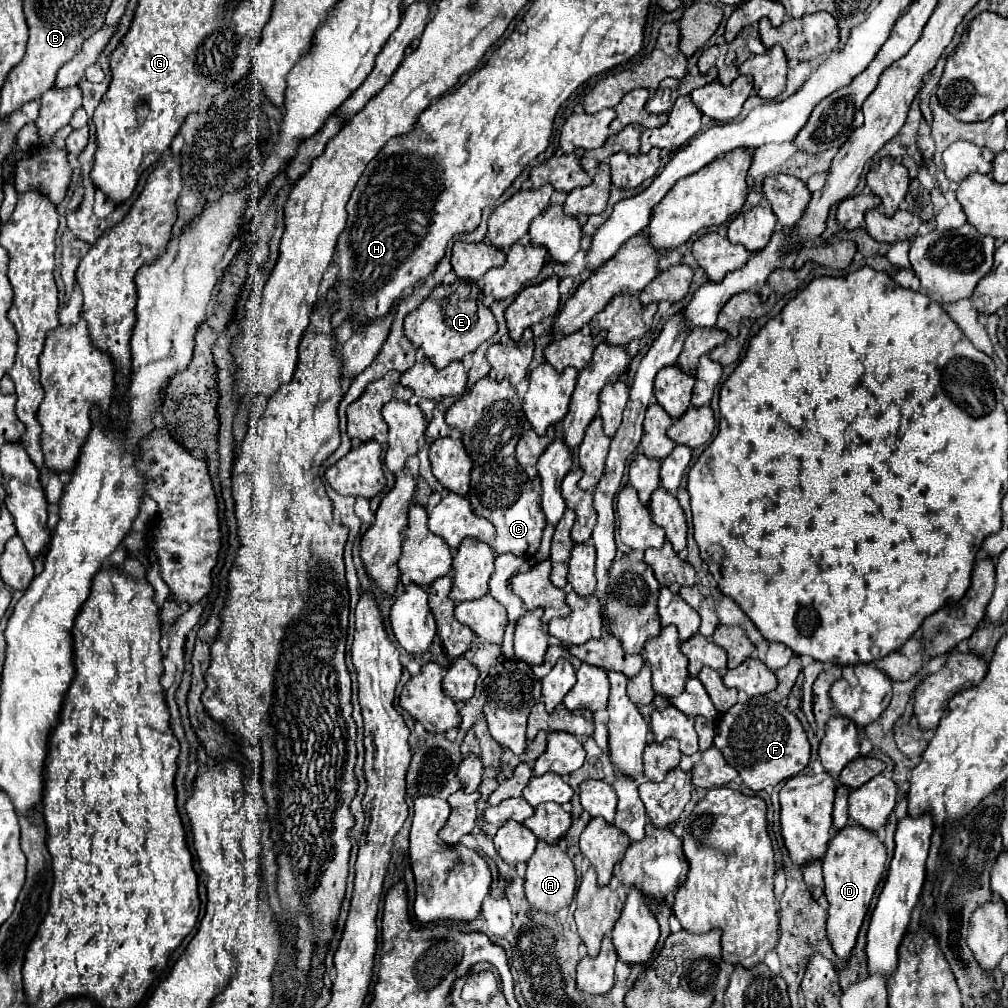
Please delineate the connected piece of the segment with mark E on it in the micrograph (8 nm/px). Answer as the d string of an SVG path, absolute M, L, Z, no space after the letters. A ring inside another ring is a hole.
M466 280L456 282L454 292L452 292L452 284L436 286L430 298L426 298L426 302L422 302L404 320L406 338L410 338L414 346L422 348L426 358L438 370L442 370L446 364L454 360L462 360L464 354L474 352L482 342L486 342L496 334L496 328L498 326L492 312L482 304L478 284Z

